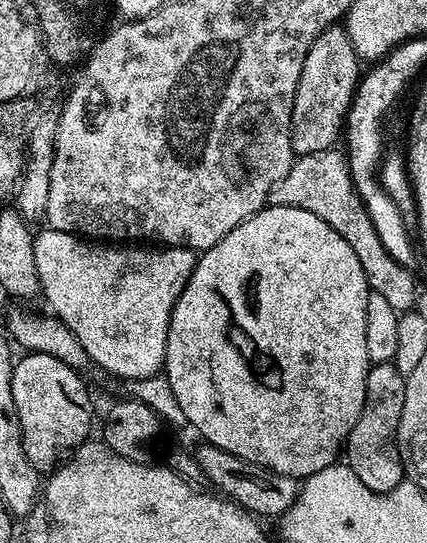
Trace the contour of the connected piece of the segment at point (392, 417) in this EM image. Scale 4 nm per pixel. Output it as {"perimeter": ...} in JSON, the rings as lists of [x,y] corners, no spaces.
{"perimeter":[[[394,363],[372,364],[365,382],[365,406],[357,426],[347,436],[345,462],[361,478],[361,483],[374,492],[388,492],[404,483],[405,473],[399,457],[399,445],[395,443],[401,422],[401,410],[405,410],[406,376],[395,369]]]}

